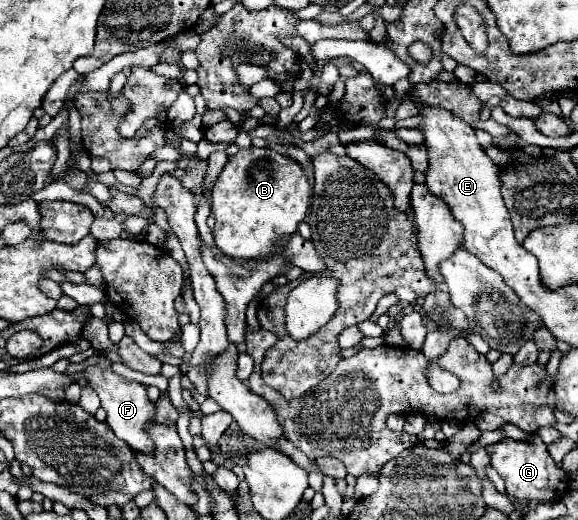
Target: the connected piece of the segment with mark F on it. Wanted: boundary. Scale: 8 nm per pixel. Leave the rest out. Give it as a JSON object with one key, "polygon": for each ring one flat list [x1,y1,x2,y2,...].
{"polygon":[[88,367,82,375,88,379,90,387,98,393,98,397,102,401,102,409,106,411,106,423,114,431,114,435,118,439,126,441,132,451,140,451,144,455,152,455,154,443,152,443,150,435,146,433,146,427,156,423,156,407,148,399,146,387,142,383,138,383,138,381,130,381,126,377,116,375,112,369]]}

